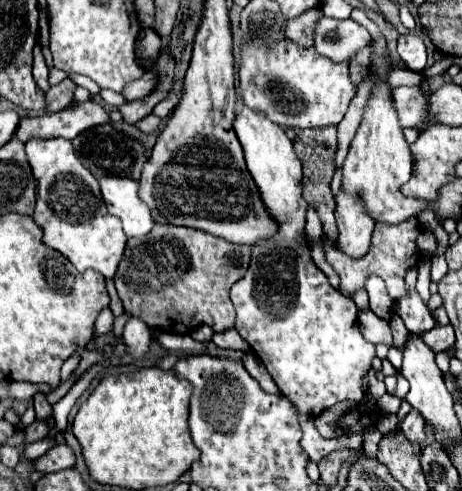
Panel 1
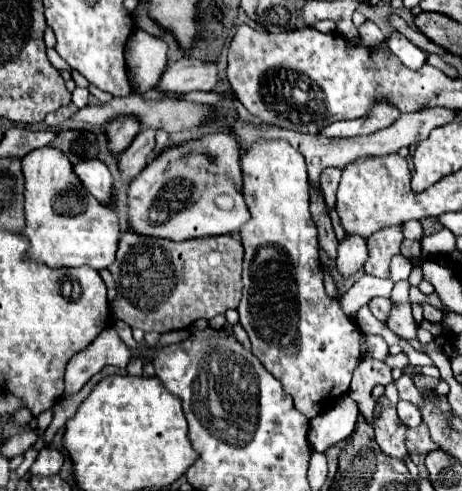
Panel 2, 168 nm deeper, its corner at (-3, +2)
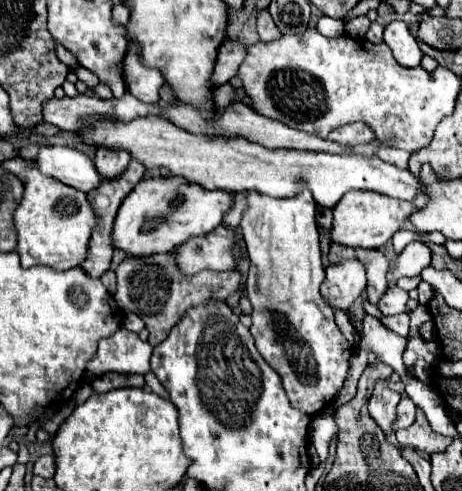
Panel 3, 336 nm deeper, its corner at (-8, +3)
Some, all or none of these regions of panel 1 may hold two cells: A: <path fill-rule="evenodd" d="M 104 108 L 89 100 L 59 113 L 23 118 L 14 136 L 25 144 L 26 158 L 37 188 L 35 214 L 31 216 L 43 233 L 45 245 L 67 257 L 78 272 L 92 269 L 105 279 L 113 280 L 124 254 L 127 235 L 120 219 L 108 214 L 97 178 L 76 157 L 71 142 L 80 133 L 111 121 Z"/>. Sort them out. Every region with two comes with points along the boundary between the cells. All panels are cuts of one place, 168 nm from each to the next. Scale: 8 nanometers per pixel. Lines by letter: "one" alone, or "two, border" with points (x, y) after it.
A: two, border (70, 140), (60, 136), (54, 138), (34, 137), (24, 143)

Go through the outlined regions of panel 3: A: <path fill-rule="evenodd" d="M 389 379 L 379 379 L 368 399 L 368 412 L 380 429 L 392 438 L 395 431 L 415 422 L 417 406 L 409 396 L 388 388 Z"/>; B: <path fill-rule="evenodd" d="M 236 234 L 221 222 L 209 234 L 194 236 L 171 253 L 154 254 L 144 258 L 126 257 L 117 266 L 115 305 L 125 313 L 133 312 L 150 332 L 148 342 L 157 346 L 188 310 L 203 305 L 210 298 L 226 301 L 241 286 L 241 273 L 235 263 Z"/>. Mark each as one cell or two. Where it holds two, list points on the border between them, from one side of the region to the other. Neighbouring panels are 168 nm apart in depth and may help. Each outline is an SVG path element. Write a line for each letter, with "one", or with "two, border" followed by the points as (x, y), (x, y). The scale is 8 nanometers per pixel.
A: two, border (401, 397), (395, 408), (395, 417), (391, 421), (391, 428), (394, 431)
B: two, border (170, 253), (174, 256), (178, 270), (187, 276), (203, 270), (223, 271), (236, 267)

